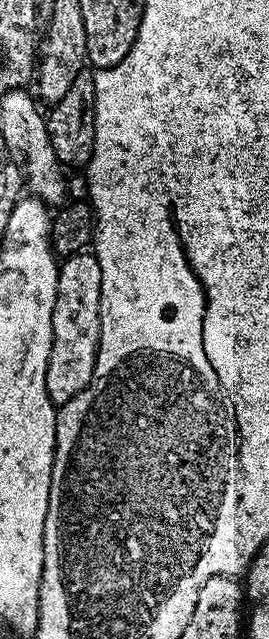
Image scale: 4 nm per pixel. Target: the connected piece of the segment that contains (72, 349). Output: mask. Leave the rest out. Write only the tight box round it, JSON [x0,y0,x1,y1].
[46,254,102,405]

